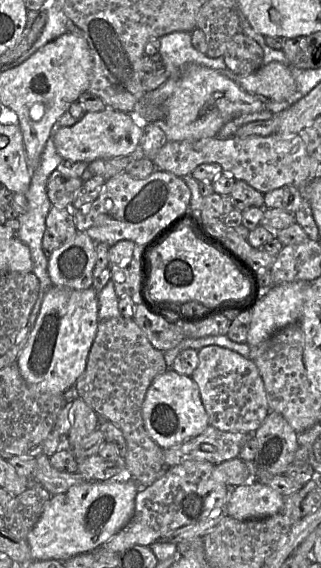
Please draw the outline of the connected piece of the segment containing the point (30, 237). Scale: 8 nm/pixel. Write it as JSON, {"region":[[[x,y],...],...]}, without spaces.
{"region":[[[52,135],[48,138],[43,153],[41,155],[39,164],[33,172],[31,184],[25,196],[28,201],[28,208],[24,214],[19,214],[17,219],[20,223],[19,230],[17,231],[17,237],[28,246],[31,258],[33,261],[32,272],[37,276],[39,280],[39,293],[38,298],[32,308],[30,317],[28,319],[28,324],[19,332],[16,338],[16,344],[21,343],[28,333],[31,333],[37,316],[39,314],[43,298],[47,290],[53,285],[48,274],[48,256],[44,253],[42,249],[42,238],[44,231],[46,230],[46,217],[49,213],[52,204],[47,195],[47,181],[51,173],[56,170],[59,164],[63,161],[63,158],[58,154]]]}

